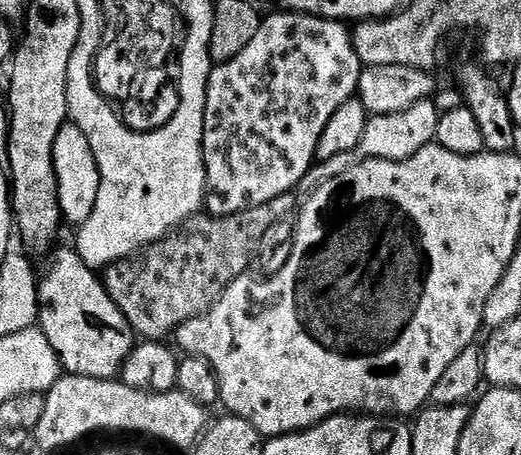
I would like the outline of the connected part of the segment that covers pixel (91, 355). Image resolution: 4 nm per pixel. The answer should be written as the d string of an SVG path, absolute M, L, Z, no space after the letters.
M76 248L59 249L52 254L49 270L39 277L39 327L43 335L47 335L47 343L51 343L66 374L100 381L116 378L133 350L133 328L127 323L123 311L115 307L104 280L90 265L83 263Z

